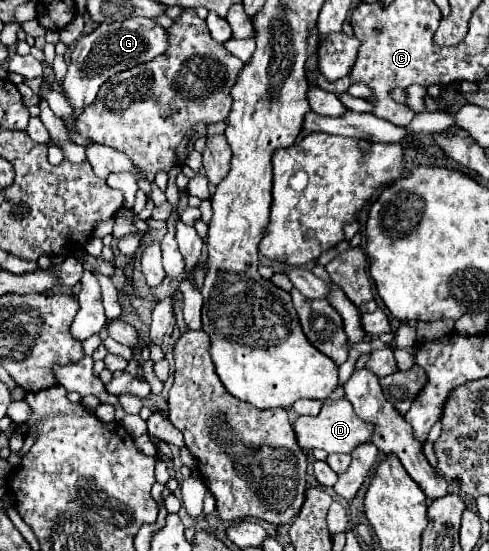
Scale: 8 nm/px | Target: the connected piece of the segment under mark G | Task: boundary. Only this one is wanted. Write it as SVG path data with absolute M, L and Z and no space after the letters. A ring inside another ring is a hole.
M129 19L127 23L101 23L93 33L81 37L71 49L71 65L67 77L63 79L63 91L67 93L67 101L73 109L83 109L97 97L99 87L113 75L135 67L139 63L149 63L153 57L163 55L169 49L169 33L153 19L141 19L135 23ZM99 65L99 67L91 67ZM121 65L121 67L117 67Z

